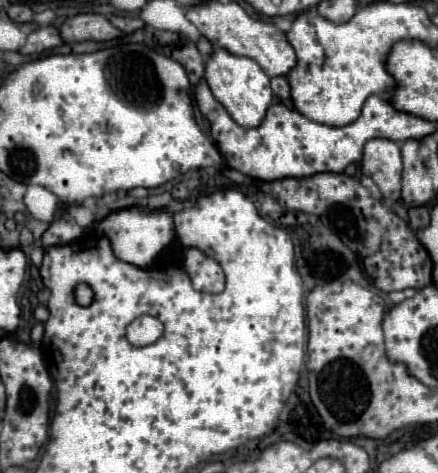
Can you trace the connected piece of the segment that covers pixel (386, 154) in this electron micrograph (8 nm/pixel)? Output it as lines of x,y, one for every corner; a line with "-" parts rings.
373,138
365,144
361,174
369,176
379,186
383,198
397,200
401,196
401,168
397,142
387,138

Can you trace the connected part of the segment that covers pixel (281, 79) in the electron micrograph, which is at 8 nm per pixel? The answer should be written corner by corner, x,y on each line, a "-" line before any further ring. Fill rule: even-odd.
275,76
271,78
271,90
279,100
287,100
289,98
289,82
285,76

